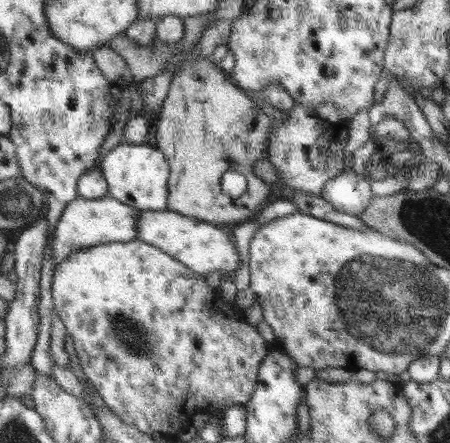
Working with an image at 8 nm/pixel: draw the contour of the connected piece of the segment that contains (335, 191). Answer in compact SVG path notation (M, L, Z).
M352 169L342 172L323 185L321 195L337 210L359 215L374 197L368 180L356 174Z

